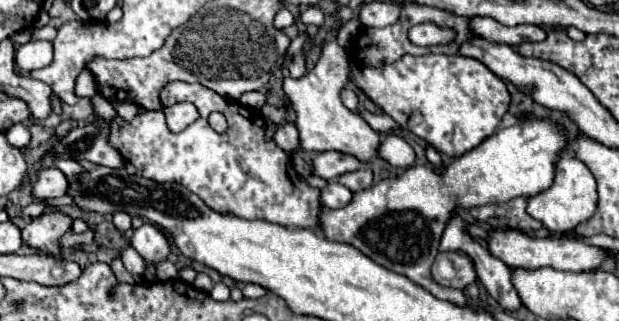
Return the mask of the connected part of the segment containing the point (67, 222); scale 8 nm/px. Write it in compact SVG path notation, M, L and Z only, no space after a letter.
M45 213L21 230L22 240L53 257L59 257L59 237L71 229L71 219L63 213Z

